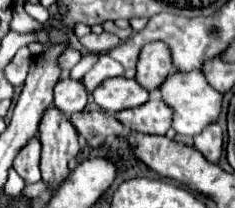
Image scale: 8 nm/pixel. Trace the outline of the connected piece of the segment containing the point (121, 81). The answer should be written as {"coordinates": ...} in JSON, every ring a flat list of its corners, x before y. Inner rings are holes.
{"coordinates":[[117,76,117,78,103,80,95,88,93,98,103,110,115,114,125,108,135,108,135,106,145,104,149,100,149,92,145,88,141,88,135,80]]}

